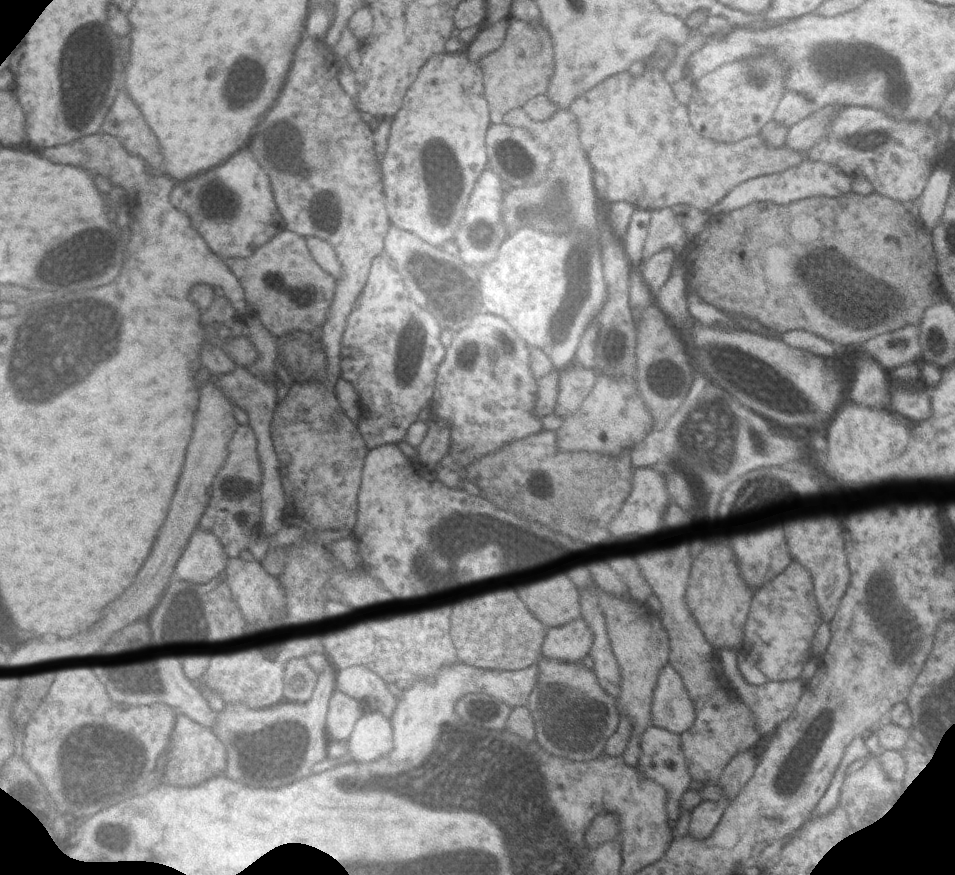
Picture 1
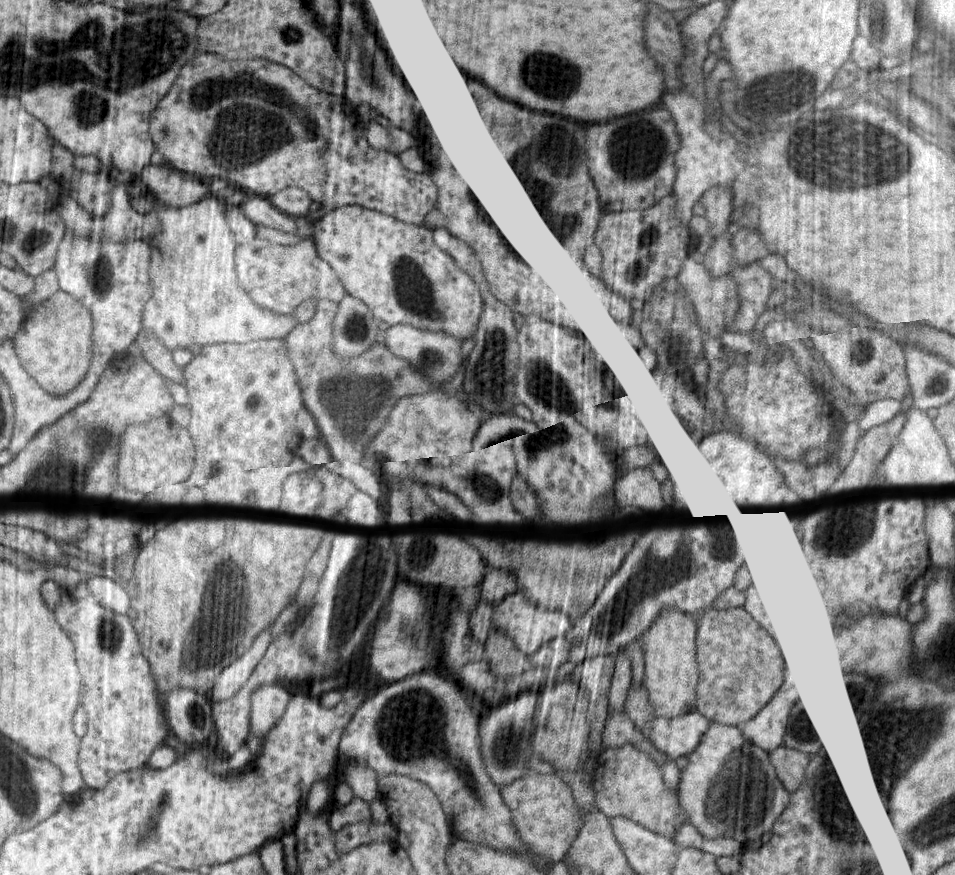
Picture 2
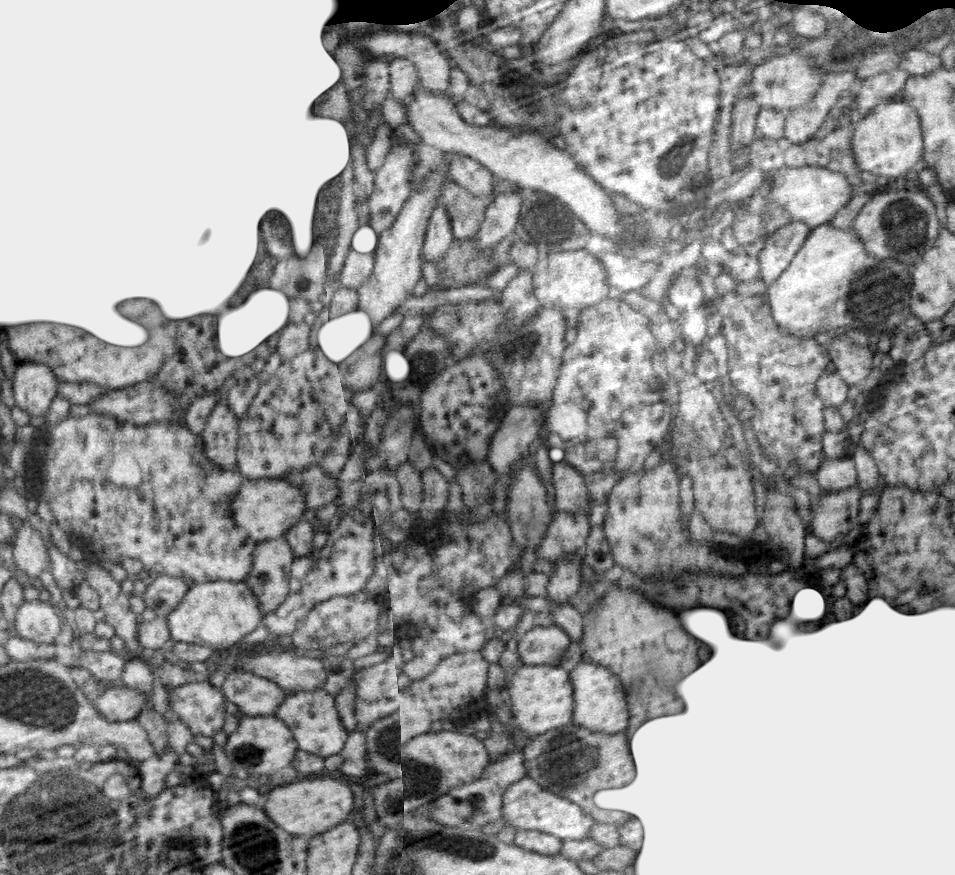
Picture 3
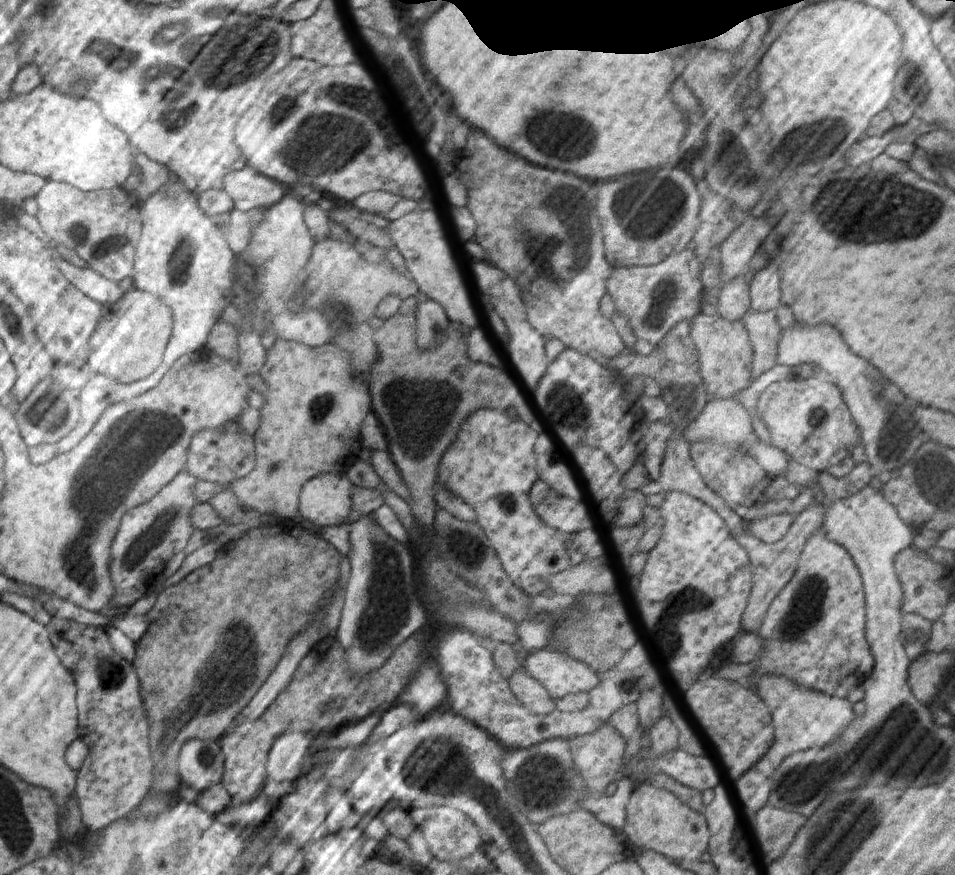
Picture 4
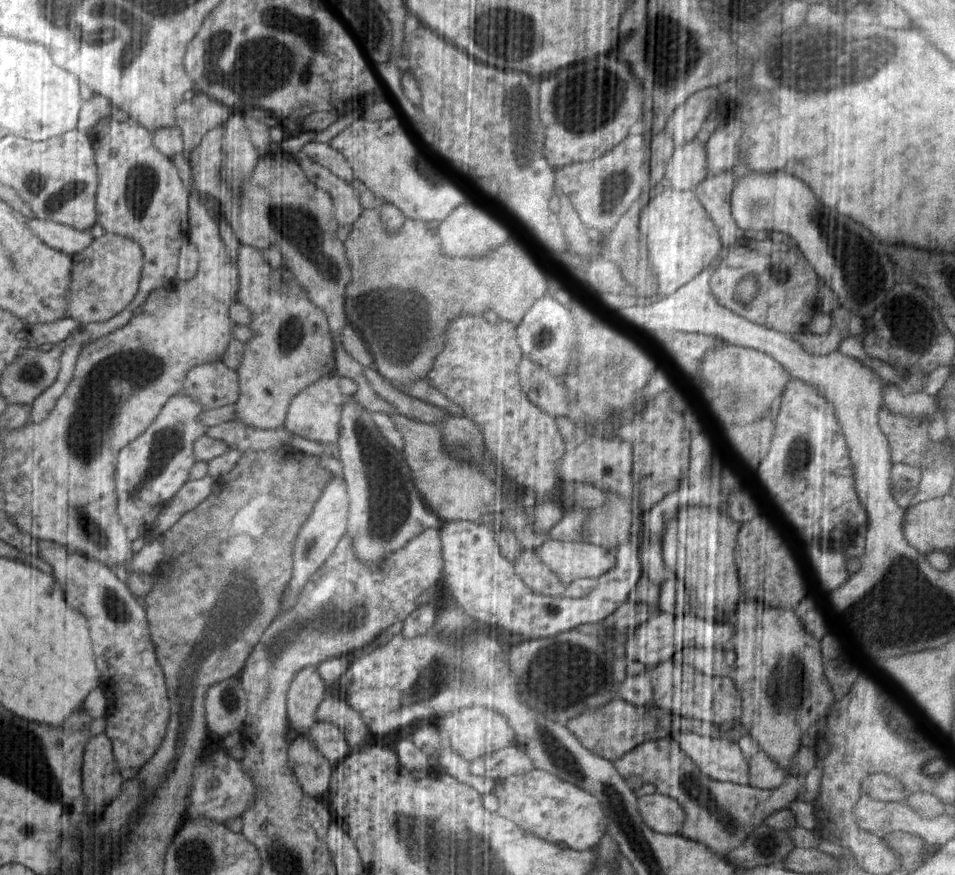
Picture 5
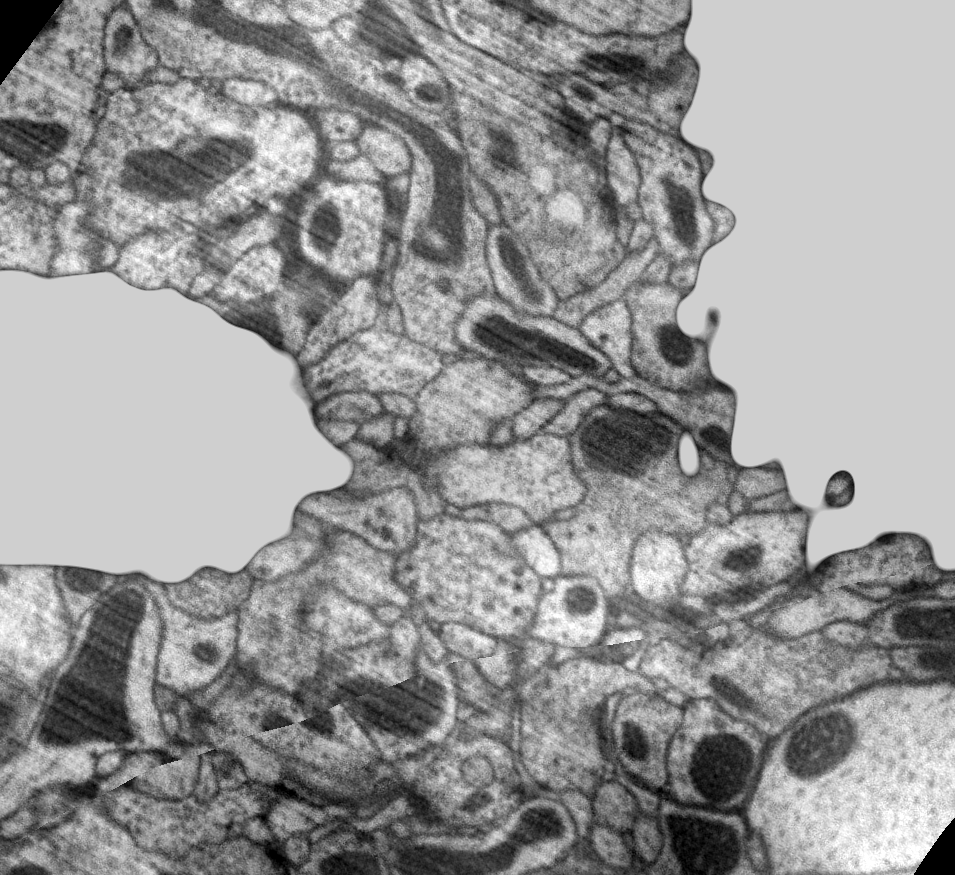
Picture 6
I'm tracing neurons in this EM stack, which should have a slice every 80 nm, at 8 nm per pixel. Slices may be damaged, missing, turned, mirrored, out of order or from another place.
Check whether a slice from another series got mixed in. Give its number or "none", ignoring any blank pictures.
3

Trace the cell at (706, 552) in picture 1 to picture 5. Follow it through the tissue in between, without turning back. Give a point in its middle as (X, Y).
(612, 732)

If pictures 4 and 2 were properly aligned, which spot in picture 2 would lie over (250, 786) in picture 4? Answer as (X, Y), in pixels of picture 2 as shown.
(237, 751)

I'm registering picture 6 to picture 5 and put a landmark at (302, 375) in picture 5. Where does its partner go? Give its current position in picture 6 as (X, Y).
(645, 342)

